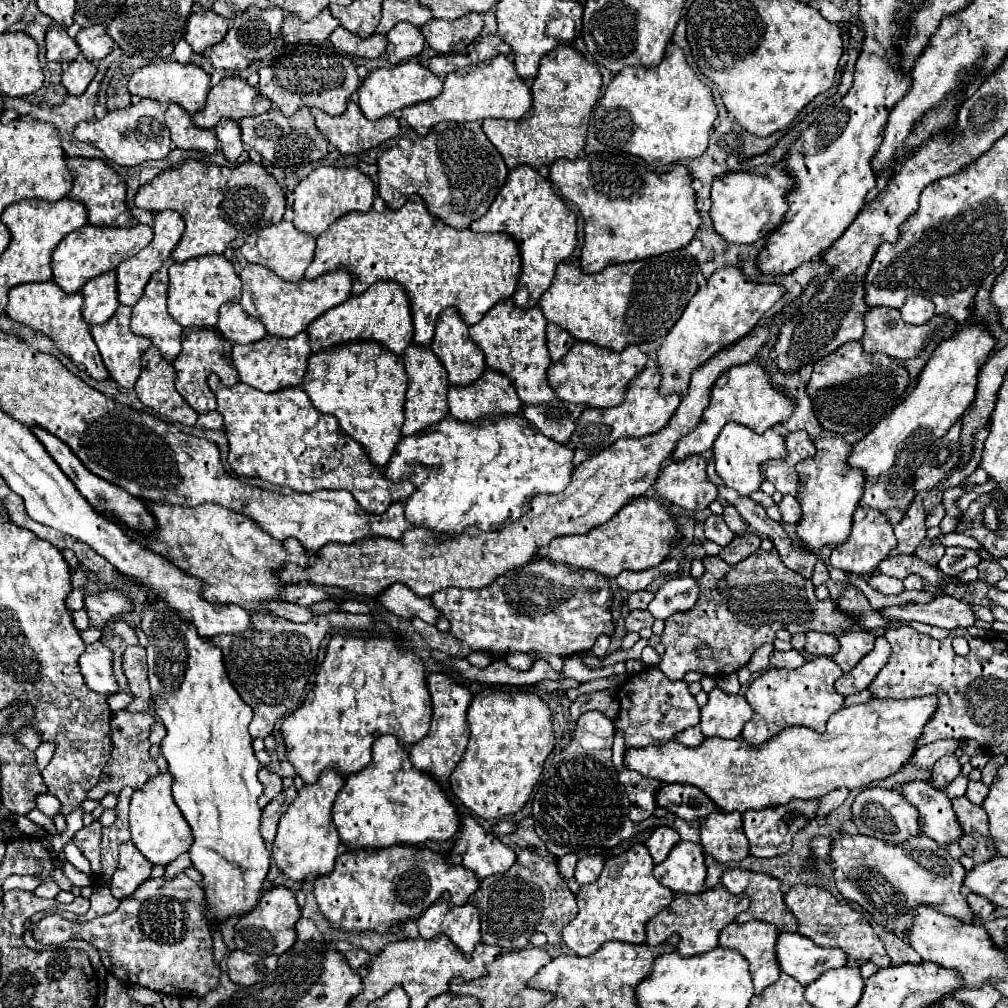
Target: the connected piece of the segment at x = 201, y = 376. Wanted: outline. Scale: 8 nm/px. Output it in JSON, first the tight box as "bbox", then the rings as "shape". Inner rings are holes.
{"bbox":[173,327,239,413],"shape":[[[197,327],[183,329],[181,341],[183,341],[183,349],[177,355],[177,359],[173,361],[173,367],[175,367],[175,373],[177,373],[175,387],[183,395],[183,399],[191,403],[191,407],[197,413],[215,411],[215,395],[207,387],[207,377],[209,377],[209,373],[215,373],[221,379],[221,383],[225,383],[227,387],[231,387],[231,385],[235,385],[239,381],[237,371],[229,363],[229,349],[231,347],[225,345],[223,337],[217,331],[213,331],[213,329],[197,329]]]}

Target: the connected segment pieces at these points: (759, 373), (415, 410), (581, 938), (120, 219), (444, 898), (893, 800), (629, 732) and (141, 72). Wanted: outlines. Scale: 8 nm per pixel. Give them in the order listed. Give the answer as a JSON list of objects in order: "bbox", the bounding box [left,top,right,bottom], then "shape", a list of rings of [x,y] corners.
[{"bbox":[671,361,793,461],"shape":[[[753,361],[753,363],[745,363],[745,365],[735,365],[735,367],[727,369],[723,375],[719,375],[719,379],[715,381],[715,385],[711,389],[709,407],[703,411],[703,417],[701,417],[697,429],[677,443],[675,451],[671,453],[671,459],[683,461],[689,455],[699,455],[699,453],[709,451],[713,447],[713,441],[717,439],[719,431],[729,421],[741,423],[741,425],[753,429],[755,433],[765,433],[773,425],[787,421],[791,417],[791,413],[793,413],[793,401],[787,399],[781,389],[777,389],[769,383],[769,377],[759,363]]]},{"bbox":[401,343,449,437],"shape":[[[411,343],[405,349],[403,361],[405,361],[407,377],[409,377],[409,387],[407,387],[407,401],[405,401],[405,425],[401,433],[407,437],[407,435],[415,435],[423,431],[425,427],[433,423],[439,423],[441,419],[449,415],[449,405],[447,405],[449,381],[447,381],[445,367],[441,365],[441,361],[433,355],[429,347],[415,347],[415,343]]]},{"bbox":[563,843,673,955],"shape":[[[635,843],[627,851],[609,859],[597,883],[581,887],[575,895],[579,915],[563,927],[563,943],[577,955],[591,955],[607,941],[645,943],[645,925],[651,917],[663,911],[673,893],[653,877],[653,859],[645,845]]]},{"bbox":[67,157,131,227],"shape":[[[67,157],[67,169],[73,177],[73,187],[69,191],[69,199],[79,201],[87,209],[87,221],[97,227],[125,227],[131,223],[131,213],[125,205],[125,179],[117,175],[111,167],[107,167],[99,159],[83,159],[83,157]]]},{"bbox":[417,893,481,953],"shape":[[[443,893],[425,911],[425,915],[417,919],[417,929],[423,939],[445,933],[465,953],[471,953],[481,941],[477,907],[469,903],[463,907],[453,907],[449,893]]]},{"bbox":[853,787,921,845],"shape":[[[867,787],[863,793],[859,793],[853,803],[853,823],[859,827],[863,835],[877,837],[893,845],[903,843],[911,835],[921,835],[917,809],[899,791],[893,791],[893,789]]]},{"bbox":[613,667,701,749],"shape":[[[643,667],[637,675],[631,675],[619,689],[619,713],[613,719],[615,731],[623,733],[625,749],[647,747],[673,741],[677,733],[687,727],[695,727],[701,721],[699,705],[689,693],[685,681],[669,681],[659,667]]]},{"bbox":[129,61,209,113],"shape":[[[155,61],[149,63],[147,67],[137,69],[131,79],[129,79],[129,91],[131,95],[139,95],[139,97],[147,97],[147,99],[155,99],[159,103],[177,103],[181,105],[187,113],[197,113],[201,111],[201,107],[205,105],[205,99],[209,95],[209,75],[197,67],[197,65],[181,65],[177,61]]]}]

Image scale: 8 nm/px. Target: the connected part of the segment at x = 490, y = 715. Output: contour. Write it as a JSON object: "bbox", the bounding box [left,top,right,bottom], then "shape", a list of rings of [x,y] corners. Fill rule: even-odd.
{"bbox":[449,689,555,821],"shape":[[[487,689],[473,697],[467,709],[467,721],[471,727],[467,751],[449,777],[453,795],[487,821],[521,811],[539,781],[545,759],[555,747],[549,705],[529,691],[509,693]]]}

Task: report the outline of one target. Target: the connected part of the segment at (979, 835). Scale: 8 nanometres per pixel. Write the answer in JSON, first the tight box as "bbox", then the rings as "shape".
{"bbox":[953,797,997,863],"shape":[[[965,797],[953,799],[955,815],[963,827],[963,837],[959,839],[961,849],[969,855],[975,863],[985,863],[997,855],[993,847],[993,839],[989,835],[989,817],[983,807],[969,803]]]}

